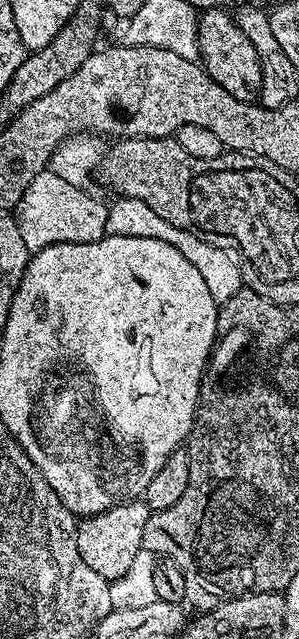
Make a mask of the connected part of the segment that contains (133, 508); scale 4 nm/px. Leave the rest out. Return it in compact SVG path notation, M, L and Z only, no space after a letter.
M142 498L130 499L108 511L96 515L88 515L75 528L77 553L81 553L81 561L93 569L93 573L101 573L109 581L122 577L133 563L139 550L143 549L145 521L149 521L150 509Z

